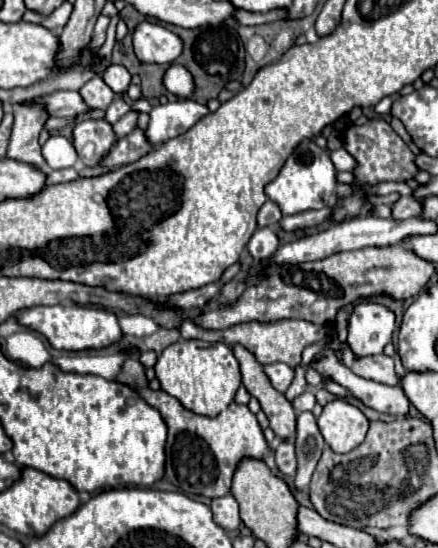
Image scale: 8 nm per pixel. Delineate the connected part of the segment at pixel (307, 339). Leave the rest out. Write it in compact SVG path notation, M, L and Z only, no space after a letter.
M280 320L280 322L274 322L274 324L248 322L248 324L236 324L236 326L220 330L220 332L208 332L208 330L196 328L196 324L192 324L192 322L180 326L182 338L200 338L200 340L208 340L208 342L220 340L220 342L224 342L228 346L242 344L244 348L248 348L256 356L256 360L260 364L286 362L292 368L296 368L302 362L302 352L304 352L306 346L316 344L318 340L322 340L324 336L328 336L330 332L336 332L334 324L322 324L322 326L318 326L318 324L312 324L312 322L306 322L306 320Z

